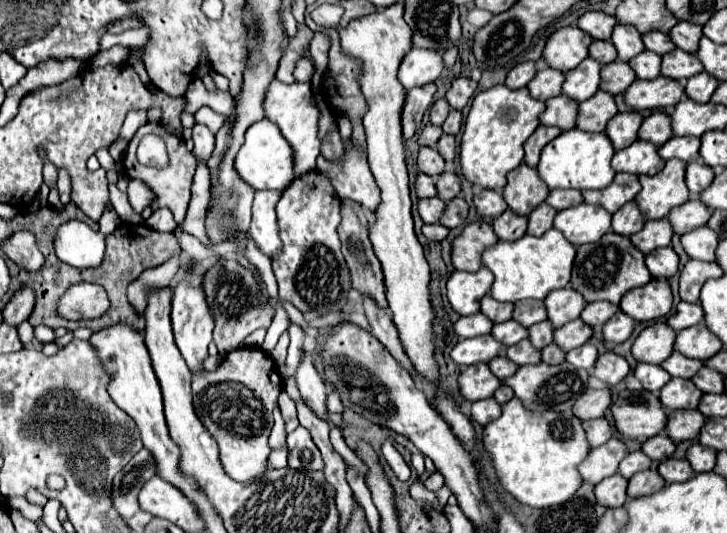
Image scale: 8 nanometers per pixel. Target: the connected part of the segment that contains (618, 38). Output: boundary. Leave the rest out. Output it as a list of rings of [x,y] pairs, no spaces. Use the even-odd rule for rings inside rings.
[[[617,24],[613,28],[613,46],[617,50],[617,60],[619,62],[629,62],[633,56],[637,56],[639,52],[643,52],[643,40],[641,40],[641,34],[637,32],[637,28],[633,26],[623,26],[623,24]]]

